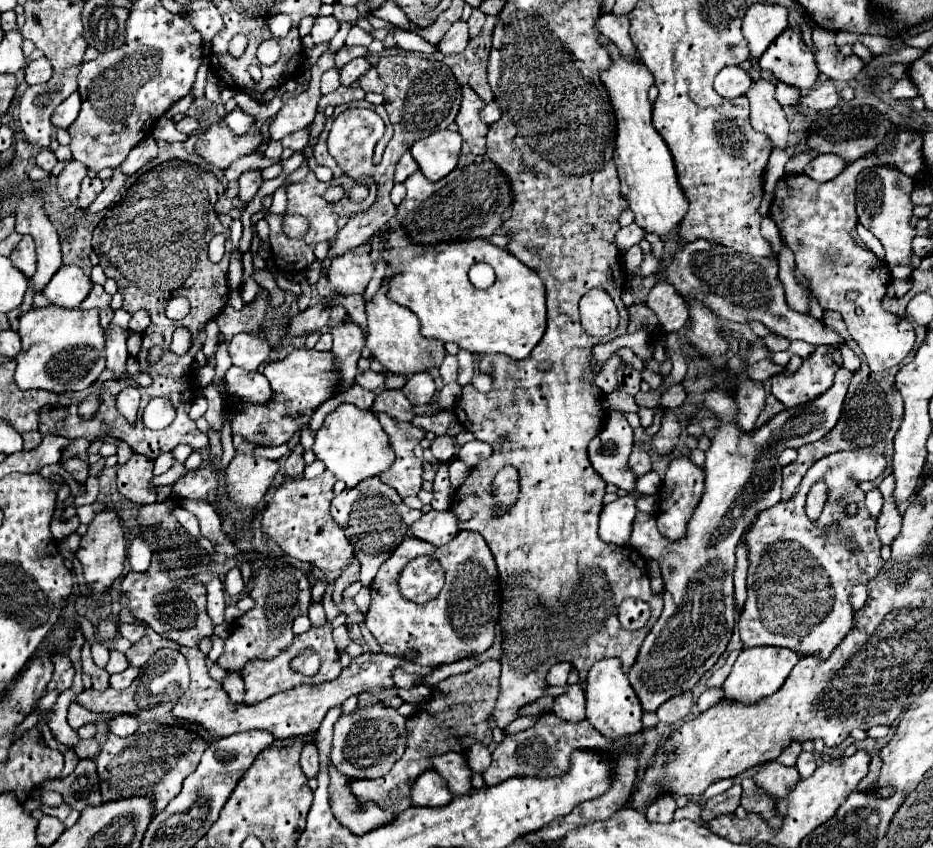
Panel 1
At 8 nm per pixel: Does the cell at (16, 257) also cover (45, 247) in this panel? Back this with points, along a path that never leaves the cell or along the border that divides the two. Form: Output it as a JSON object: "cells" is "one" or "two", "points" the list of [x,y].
{"cells":"two","points":[[23,236],[31,235],[36,246],[36,272],[34,273],[34,275],[32,275],[32,278],[29,280]]}

